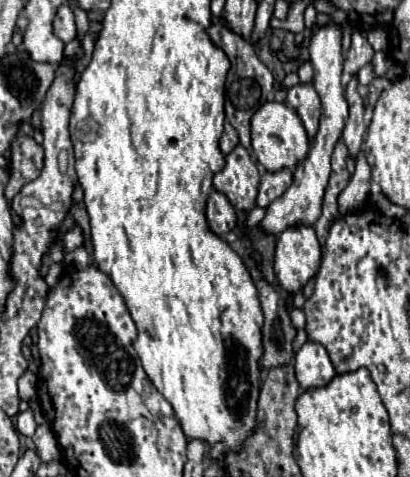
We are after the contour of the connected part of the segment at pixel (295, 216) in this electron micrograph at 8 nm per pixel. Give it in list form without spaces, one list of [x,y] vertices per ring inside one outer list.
[[[329,21],[325,27],[319,27],[311,41],[309,41],[309,57],[311,57],[311,65],[315,71],[313,77],[313,87],[317,89],[319,97],[321,97],[321,119],[319,119],[319,129],[315,133],[315,137],[311,139],[311,149],[307,153],[307,157],[297,163],[295,171],[293,171],[293,183],[291,187],[279,197],[275,199],[269,207],[267,207],[267,215],[261,223],[261,227],[267,233],[279,235],[283,233],[287,227],[291,225],[313,225],[319,215],[321,215],[321,201],[323,201],[323,193],[327,187],[327,179],[331,173],[331,153],[335,143],[341,137],[345,119],[347,119],[347,101],[343,97],[343,85],[341,85],[341,73],[343,73],[343,49],[341,49],[341,29],[337,23]]]

